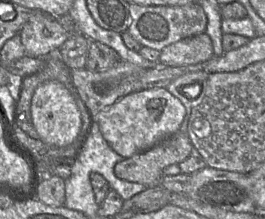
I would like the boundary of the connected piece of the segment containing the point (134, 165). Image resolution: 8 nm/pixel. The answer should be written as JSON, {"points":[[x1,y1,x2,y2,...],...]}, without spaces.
{"points":[[178,131,153,148,118,162,114,173,121,180,156,187,161,185,164,168,186,160,192,149,188,134]]}

